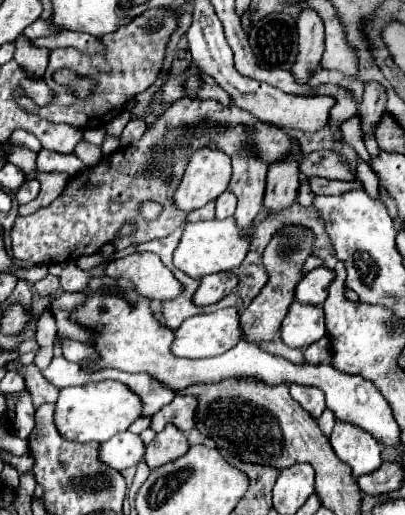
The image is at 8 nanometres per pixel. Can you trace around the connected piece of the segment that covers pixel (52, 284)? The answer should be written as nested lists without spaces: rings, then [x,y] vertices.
[[[47,274],[43,280],[35,282],[35,288],[43,294],[43,296],[49,296],[49,294],[55,294],[59,290],[59,278],[57,276],[51,276]]]

